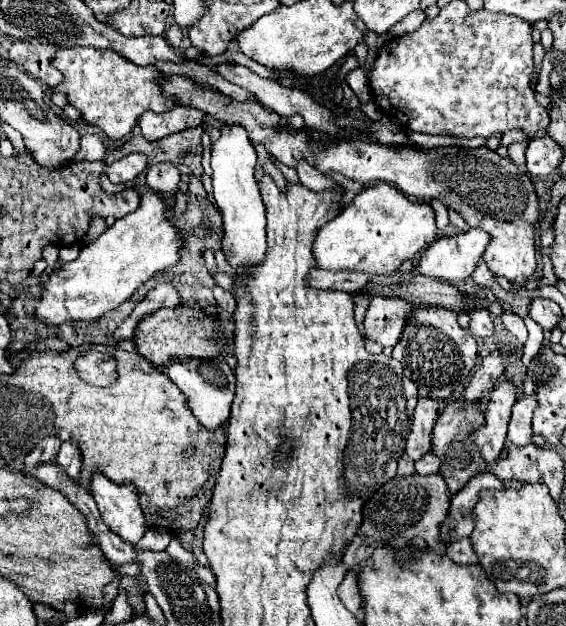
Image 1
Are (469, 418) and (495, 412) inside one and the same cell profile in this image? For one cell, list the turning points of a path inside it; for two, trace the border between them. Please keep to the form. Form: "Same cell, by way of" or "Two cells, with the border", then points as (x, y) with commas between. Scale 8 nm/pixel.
Two cells, with the border (484, 413), (484, 426), (480, 430), (475, 430), (470, 435), (470, 438), (488, 467)

